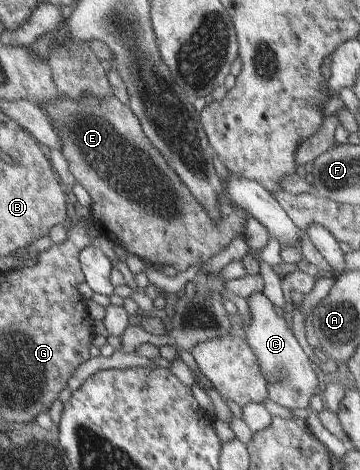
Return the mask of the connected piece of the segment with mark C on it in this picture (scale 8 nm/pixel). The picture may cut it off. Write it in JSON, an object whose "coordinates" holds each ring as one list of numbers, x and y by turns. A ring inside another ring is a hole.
{"coordinates":[[261,291,245,297,249,308,249,322,242,326,244,341,253,350,260,373,267,380,269,400,279,405,303,404,307,407,309,396,317,393,317,376,311,370,311,362,301,349,301,338,297,338,297,330,289,326,289,322,281,314,277,314,277,302,269,298,269,294]]}

